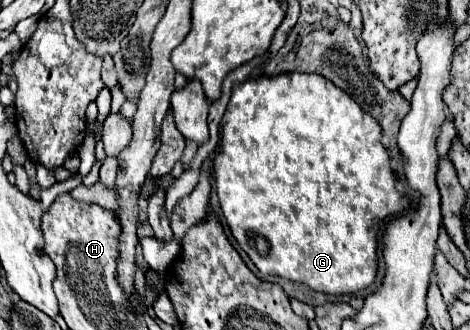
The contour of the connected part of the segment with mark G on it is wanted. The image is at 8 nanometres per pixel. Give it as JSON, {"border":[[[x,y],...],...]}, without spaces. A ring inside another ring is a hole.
{"border":[[[282,74],[282,76],[258,76],[248,78],[242,84],[232,88],[232,98],[228,102],[222,126],[222,152],[214,160],[214,178],[216,178],[216,194],[220,198],[222,212],[232,230],[232,236],[240,244],[240,248],[250,256],[260,274],[276,274],[288,278],[292,282],[302,282],[316,292],[324,294],[356,294],[368,288],[376,280],[378,270],[378,232],[382,222],[390,216],[408,208],[408,198],[396,190],[396,176],[390,168],[390,154],[386,146],[380,142],[382,126],[366,114],[346,92],[338,86],[330,84],[330,80],[318,74]]]}

